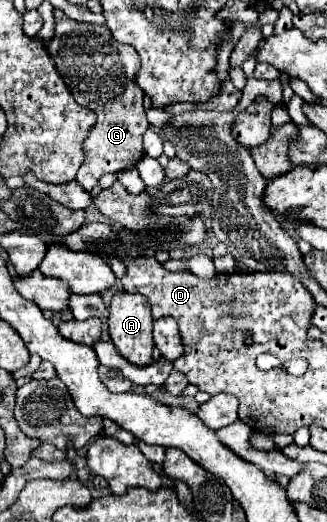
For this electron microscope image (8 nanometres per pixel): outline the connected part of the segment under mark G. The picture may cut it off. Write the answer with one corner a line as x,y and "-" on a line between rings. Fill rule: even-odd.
62,18
56,22
56,36
48,42
48,52
50,52
52,60
56,62
56,68
58,68
60,76
64,78
66,86
70,88
72,96
76,98
76,102
90,108
98,116
96,126
90,130
90,134
84,140
86,160
76,174
76,182
90,192
104,174
134,168
138,164
138,160
144,156
142,134
148,128
148,120
146,120
146,110
142,106
144,92
136,84
136,72
140,70
140,56
136,54
136,50
132,46
116,42
106,26
74,22
70,18

